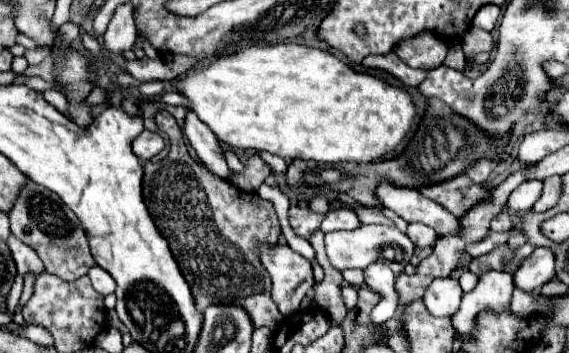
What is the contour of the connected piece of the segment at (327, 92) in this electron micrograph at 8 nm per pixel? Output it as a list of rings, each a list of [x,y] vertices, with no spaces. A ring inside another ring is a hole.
[[[295,43],[267,47],[247,47],[209,63],[203,69],[191,69],[177,81],[177,91],[189,101],[189,111],[211,127],[221,145],[233,151],[267,151],[283,159],[305,159],[317,163],[359,161],[369,163],[393,151],[411,127],[415,105],[407,91],[387,85],[383,79],[355,73],[341,59],[321,49],[309,49]]]

